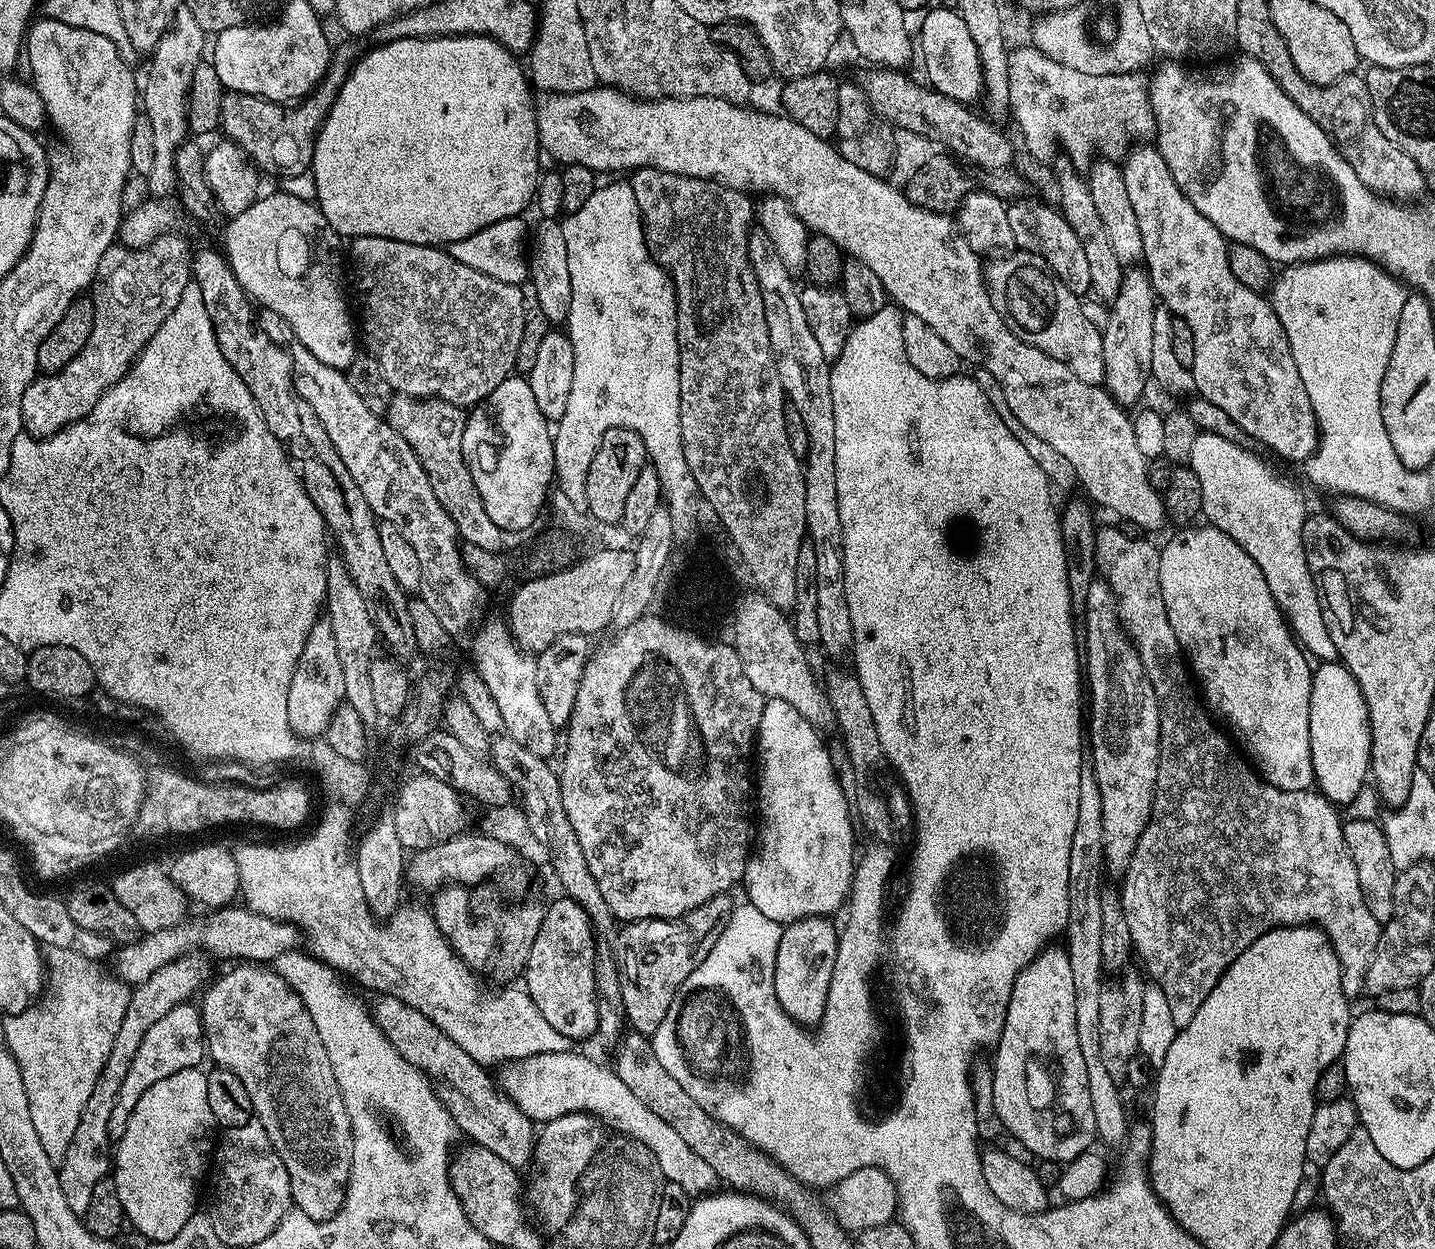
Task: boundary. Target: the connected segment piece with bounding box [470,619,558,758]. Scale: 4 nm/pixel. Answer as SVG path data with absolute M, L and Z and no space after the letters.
M503 619L488 620L477 630L476 637L472 640L470 660L486 682L491 697L498 702L499 712L507 723L507 729L531 753L552 758L556 752L558 728L550 722L550 714L546 714L546 706L542 706L542 698L538 694L536 661L517 644Z

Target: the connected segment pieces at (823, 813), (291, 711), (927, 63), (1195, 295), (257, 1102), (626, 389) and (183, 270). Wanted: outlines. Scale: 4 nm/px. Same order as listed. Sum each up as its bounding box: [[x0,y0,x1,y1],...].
[[742,698,858,926],[286,618,346,738],[918,7,984,105],[1122,146,1320,461],[199,962,354,1220],[563,183,683,457],[86,236,193,352]]

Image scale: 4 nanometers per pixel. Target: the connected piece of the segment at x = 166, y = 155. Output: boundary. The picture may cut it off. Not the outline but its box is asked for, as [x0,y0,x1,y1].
[142,6,206,193]

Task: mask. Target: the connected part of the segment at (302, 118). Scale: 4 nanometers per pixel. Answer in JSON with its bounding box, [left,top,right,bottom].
[220,48,354,178]

